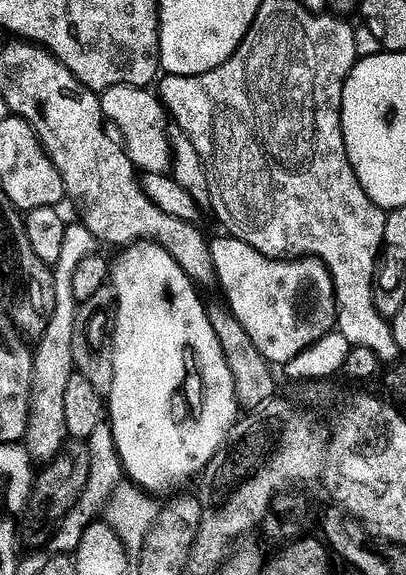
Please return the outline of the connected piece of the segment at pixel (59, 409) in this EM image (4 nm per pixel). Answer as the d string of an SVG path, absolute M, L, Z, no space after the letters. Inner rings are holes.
M66 229L66 239L62 241L62 257L54 265L54 295L50 300L48 321L43 324L44 336L36 347L32 359L32 400L26 408L26 426L23 446L37 464L49 463L70 436L66 429L66 381L74 373L74 321L77 317L78 304L74 297L74 269L78 269L80 256L80 231Z

